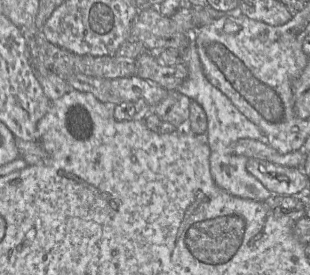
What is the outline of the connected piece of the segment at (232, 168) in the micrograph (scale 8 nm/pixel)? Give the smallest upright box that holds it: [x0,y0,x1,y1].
[177,33,273,202]

